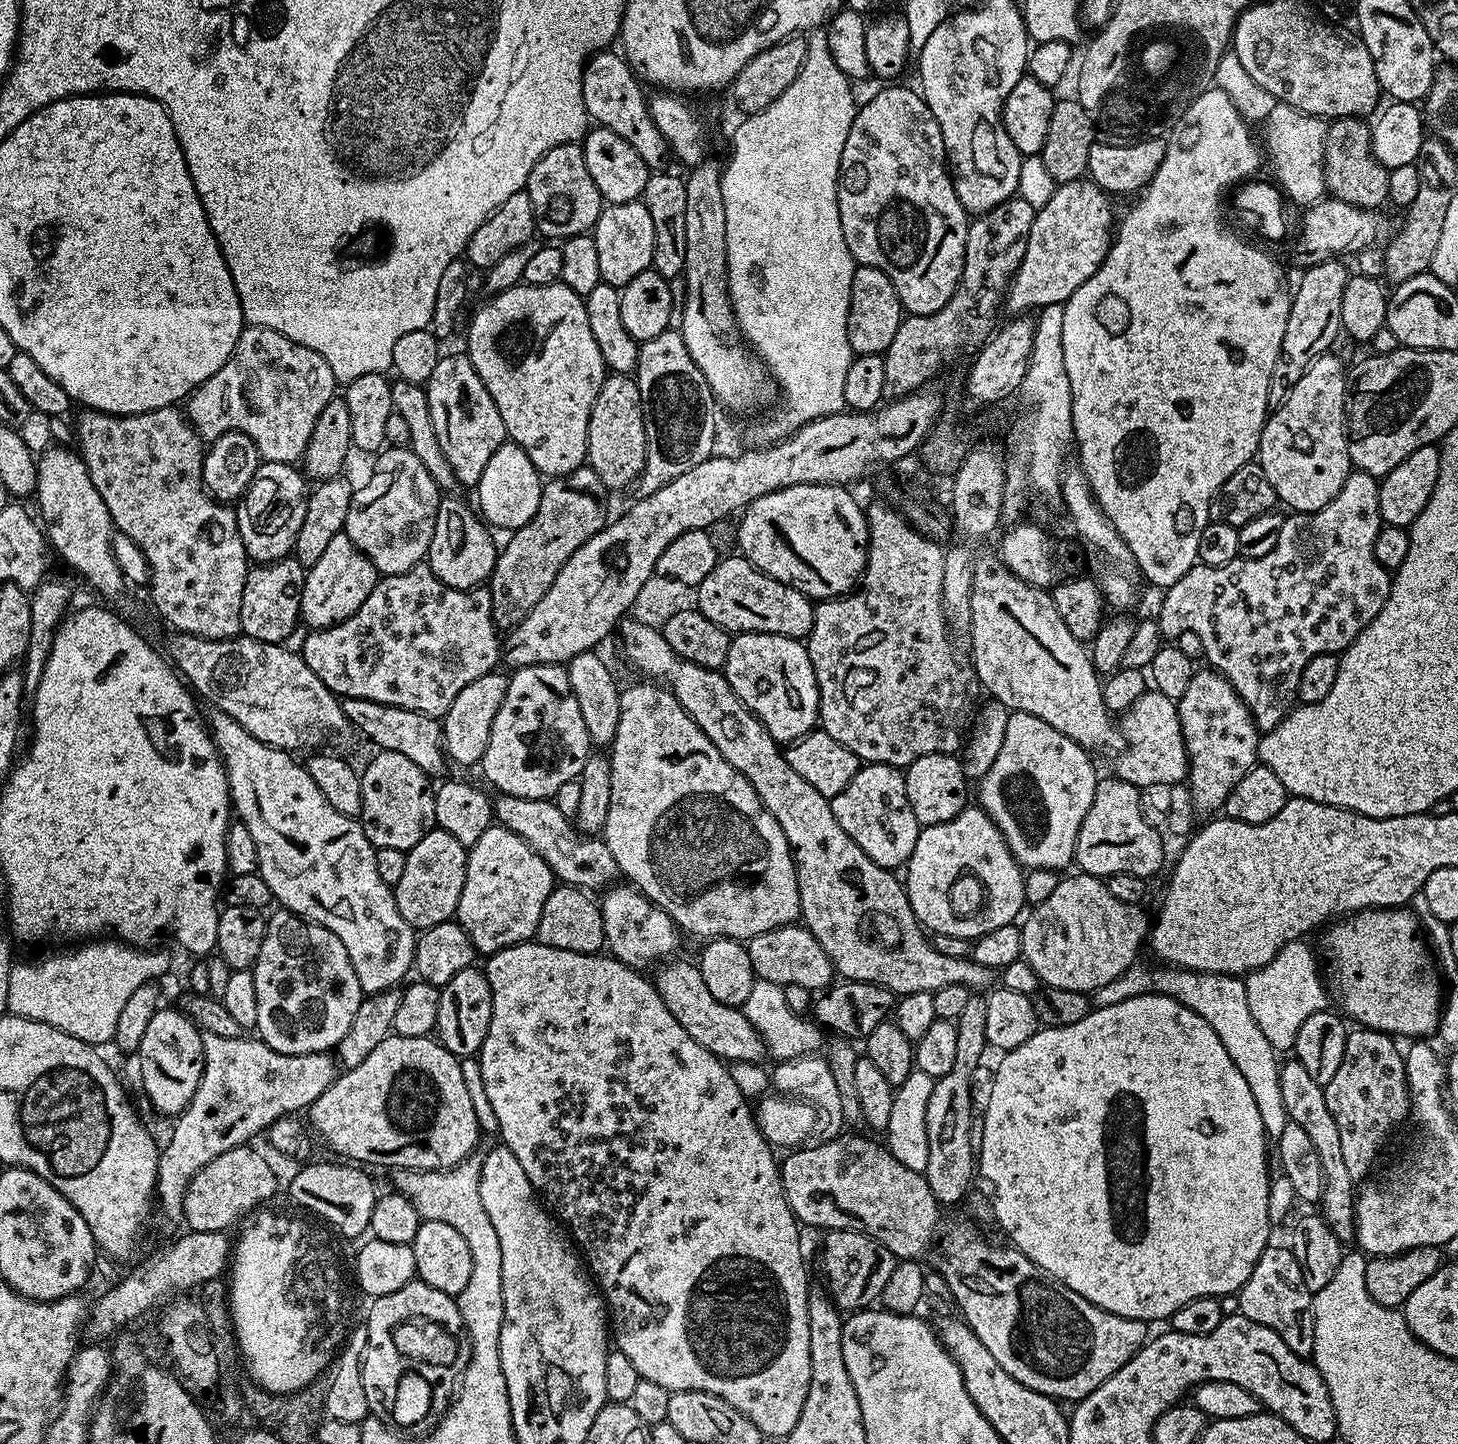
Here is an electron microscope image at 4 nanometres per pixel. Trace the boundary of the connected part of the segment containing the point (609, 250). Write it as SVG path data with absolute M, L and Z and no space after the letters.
M643 199L601 207L594 235L598 246L598 270L603 283L621 289L628 285L630 278L638 278L638 274L652 267L654 221L650 219L650 210L646 210Z

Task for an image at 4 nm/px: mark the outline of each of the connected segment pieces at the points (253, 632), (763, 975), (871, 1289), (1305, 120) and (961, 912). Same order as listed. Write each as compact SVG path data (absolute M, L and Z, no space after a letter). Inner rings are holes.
M295 558L276 560L273 564L256 564L249 567L242 586L240 631L258 642L284 644L292 636L296 624L301 623L300 603L306 569Z
M799 923L766 930L766 934L758 934L753 940L747 941L746 947L750 954L750 966L761 980L815 990L827 989L833 983L834 969L826 950L822 950L822 946L818 946L818 938L814 938L814 934Z
M832 1230L825 1236L828 1237L824 1240L824 1280L832 1303L841 1310L864 1310L875 1305L890 1282L896 1255L864 1232Z
M1277 102L1262 123L1264 150L1272 160L1275 181L1282 192L1296 204L1311 206L1326 192L1324 186L1324 150L1327 121L1323 117L1306 115L1288 104Z
M979 806L964 807L950 822L921 827L906 871L910 906L921 925L936 936L953 936L972 942L982 934L990 934L990 930L998 930L998 926L1013 923L1020 908L1025 907L1024 872L1010 854L996 823Z

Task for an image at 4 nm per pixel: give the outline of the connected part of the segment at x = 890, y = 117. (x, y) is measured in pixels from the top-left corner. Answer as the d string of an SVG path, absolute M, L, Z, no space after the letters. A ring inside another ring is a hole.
M915 87L912 88L884 88L881 92L874 93L865 104L863 102L857 107L850 134L847 135L846 144L842 149L838 174L838 214L842 222L842 238L846 238L846 246L857 265L865 264L882 270L882 274L886 274L886 278L894 282L894 290L898 290L901 309L914 316L925 316L942 310L942 306L950 302L950 294L954 294L962 278L970 216L965 212L962 202L958 202L958 194L952 185L952 174L944 154L942 130L938 122L934 122L934 114L930 114L930 106L926 106L923 95Z

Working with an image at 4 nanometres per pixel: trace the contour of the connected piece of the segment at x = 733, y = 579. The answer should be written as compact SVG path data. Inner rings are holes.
M739 554L717 559L714 570L694 589L695 607L729 633L765 632L803 641L814 626L814 604L798 590L770 578Z

